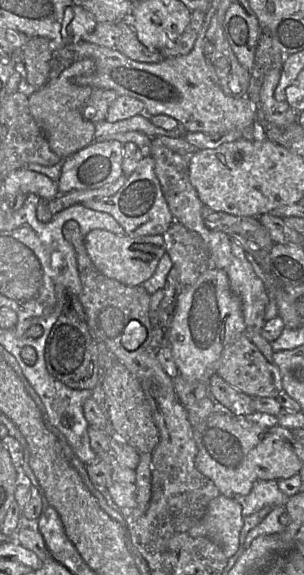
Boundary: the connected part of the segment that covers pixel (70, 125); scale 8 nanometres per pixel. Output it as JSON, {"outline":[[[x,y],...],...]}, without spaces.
{"outline":[[[80,59],[70,67],[52,74],[43,87],[28,96],[32,117],[43,130],[51,150],[60,159],[66,159],[95,140],[95,124],[82,115],[82,109],[95,89],[91,86],[79,86],[73,83],[74,78],[94,72],[95,62],[92,59]]]}

